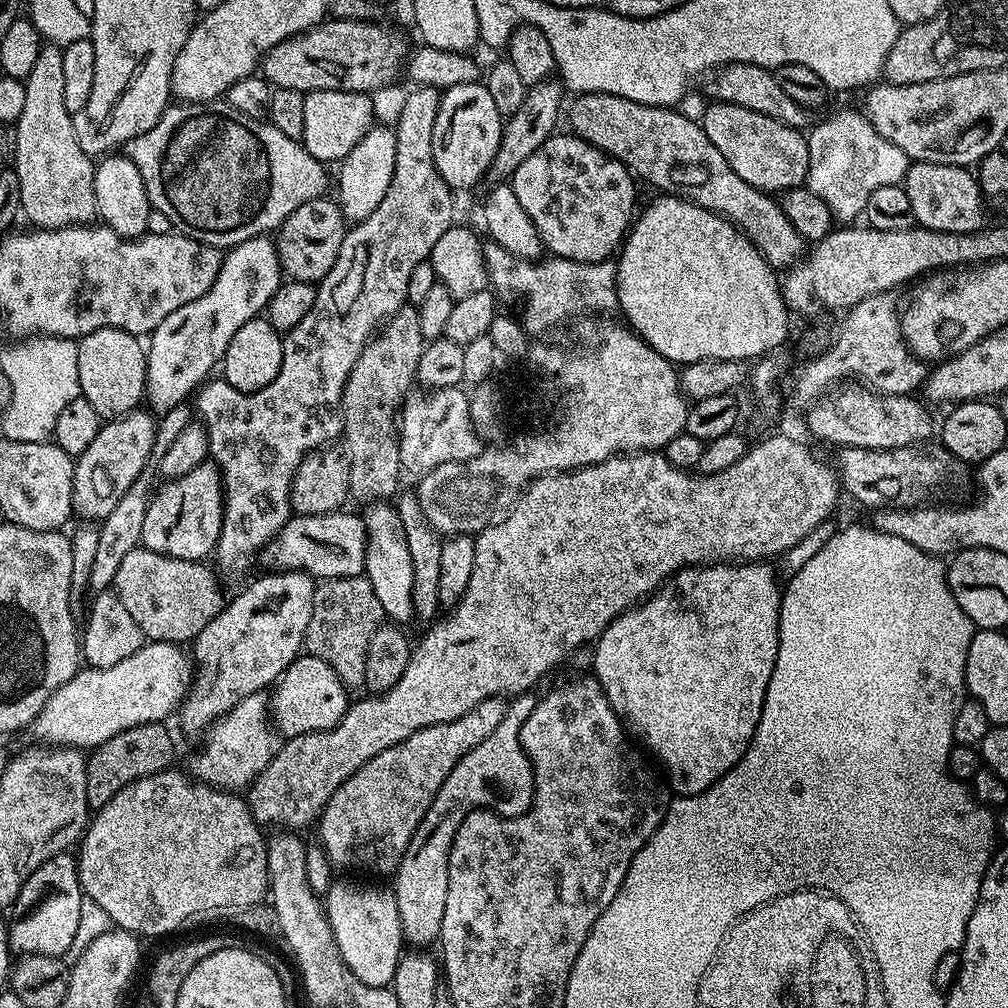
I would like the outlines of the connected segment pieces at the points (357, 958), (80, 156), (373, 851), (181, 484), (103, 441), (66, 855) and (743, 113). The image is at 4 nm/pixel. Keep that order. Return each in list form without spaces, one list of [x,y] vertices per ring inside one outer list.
[[[336,878],[322,903],[346,966],[350,966],[352,973],[365,986],[389,987],[400,964],[400,947],[406,944],[393,889],[388,886],[371,888],[356,880]]]
[[[45,43],[38,54],[38,62],[34,62],[34,70],[30,70],[27,80],[24,81],[26,86],[26,103],[22,109],[22,118],[18,118],[14,125],[14,171],[16,177],[20,180],[20,210],[28,220],[40,230],[50,228],[74,228],[77,226],[88,226],[97,219],[96,198],[94,196],[94,174],[96,173],[96,164],[93,157],[88,156],[78,146],[78,134],[74,134],[74,122],[72,121],[73,113],[66,110],[66,78],[62,71],[62,54],[63,47],[59,44]]]
[[[488,696],[478,702],[474,710],[462,714],[462,718],[454,718],[454,722],[426,726],[410,734],[410,738],[398,742],[398,746],[382,750],[382,754],[370,758],[370,762],[366,762],[355,774],[346,778],[346,782],[342,782],[338,790],[334,790],[334,794],[328,799],[328,805],[318,817],[319,843],[333,865],[337,869],[361,868],[364,872],[377,872],[378,875],[386,877],[392,874],[447,775],[468,751],[474,750],[483,739],[493,734],[506,708],[505,697]]]
[[[205,462],[176,480],[168,480],[165,485],[148,501],[146,522],[142,522],[141,545],[179,560],[203,561],[211,557],[224,521],[224,481],[219,468],[215,463]]]
[[[151,411],[128,412],[118,420],[101,423],[98,438],[75,461],[72,507],[75,515],[88,522],[102,522],[118,506],[122,494],[134,486],[138,474],[149,467],[158,420]]]
[[[71,851],[59,852],[42,862],[42,866],[38,866],[38,870],[34,870],[34,874],[26,878],[16,899],[15,911],[24,912],[27,908],[33,908],[22,913],[13,924],[7,925],[9,949],[25,956],[42,954],[67,957],[81,921],[84,898],[84,890],[80,886],[78,860]]]
[[[712,102],[709,105],[704,112],[704,120],[702,119],[706,138],[714,142],[715,148],[722,153],[722,158],[730,162],[730,170],[734,170],[734,174],[738,174],[742,182],[750,182],[750,186],[754,186],[760,192],[783,194],[790,188],[801,187],[807,181],[810,154],[808,153],[808,141],[801,129],[786,126],[774,118],[766,118],[766,114],[746,110],[746,106],[734,106],[723,102]]]

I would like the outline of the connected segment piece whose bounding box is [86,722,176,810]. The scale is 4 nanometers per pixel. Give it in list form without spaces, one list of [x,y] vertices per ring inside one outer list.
[[[160,722],[139,724],[130,730],[122,730],[114,734],[105,744],[91,749],[86,760],[86,798],[89,809],[95,810],[106,806],[122,786],[130,786],[138,778],[146,778],[150,774],[169,771],[173,767],[172,759],[176,756],[176,748],[172,745],[172,736]]]

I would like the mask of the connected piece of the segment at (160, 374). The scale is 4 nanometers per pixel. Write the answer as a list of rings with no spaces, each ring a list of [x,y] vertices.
[[[267,235],[255,236],[231,249],[223,257],[214,286],[202,298],[194,298],[194,302],[178,306],[174,314],[166,314],[150,334],[152,341],[146,344],[147,407],[153,413],[163,414],[185,403],[213,375],[212,367],[221,363],[230,338],[238,334],[247,320],[257,319],[267,309],[281,283],[280,259],[275,243]]]

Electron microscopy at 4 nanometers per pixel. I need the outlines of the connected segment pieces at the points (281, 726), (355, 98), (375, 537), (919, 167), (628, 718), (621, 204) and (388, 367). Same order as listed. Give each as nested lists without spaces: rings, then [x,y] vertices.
[[[301,654],[280,675],[270,700],[270,712],[281,737],[291,738],[307,732],[324,732],[339,724],[350,703],[349,689],[338,678],[338,674],[322,658]]]
[[[314,90],[306,95],[306,111],[302,119],[306,122],[303,145],[314,159],[321,162],[336,160],[343,162],[366,138],[366,134],[372,127],[376,116],[376,108],[372,105],[373,97],[366,92],[347,92],[347,90]]]
[[[376,502],[371,505],[372,508],[368,513],[363,513],[362,519],[364,521],[365,532],[369,537],[369,544],[367,546],[367,558],[364,560],[364,575],[368,577],[370,586],[374,586],[374,595],[378,597],[378,602],[382,602],[382,610],[384,611],[385,617],[389,621],[395,622],[397,625],[404,626],[407,625],[407,620],[410,621],[414,616],[414,597],[416,594],[416,579],[414,578],[414,562],[410,562],[410,546],[406,546],[406,530],[402,526],[402,518],[400,517],[399,511],[395,507],[392,508],[388,505],[388,502]]]
[[[925,160],[909,163],[908,172],[902,181],[902,187],[910,198],[910,206],[914,210],[916,224],[921,228],[933,228],[939,232],[979,232],[985,227],[984,212],[986,201],[980,192],[980,181],[972,176],[967,167],[959,164],[935,164]]]
[[[713,562],[707,566],[682,568],[643,602],[616,616],[600,639],[595,641],[596,653],[592,656],[592,668],[596,671],[593,672],[594,679],[602,686],[610,706],[625,729],[630,730],[637,741],[640,739],[668,767],[666,780],[676,796],[693,796],[714,786],[714,782],[721,780],[744,757],[744,752],[750,746],[762,714],[766,686],[770,686],[770,674],[774,674],[774,662],[778,658],[781,595],[778,577],[773,565],[768,562]]]
[[[554,134],[542,142],[512,172],[510,183],[518,202],[522,202],[522,210],[530,214],[530,222],[534,222],[540,240],[552,256],[597,264],[615,257],[630,231],[637,181],[621,160],[607,156],[575,134],[560,135]]]
[[[412,306],[399,308],[368,341],[358,362],[354,362],[354,366],[350,370],[348,381],[344,383],[344,393],[340,399],[340,413],[344,416],[342,448],[348,458],[348,486],[353,501],[356,499],[376,502],[381,498],[388,498],[400,480],[402,465],[400,463],[398,413],[406,393],[413,387],[411,384],[414,384],[416,380],[418,362],[424,353],[425,343],[424,335],[420,329],[419,311]]]

